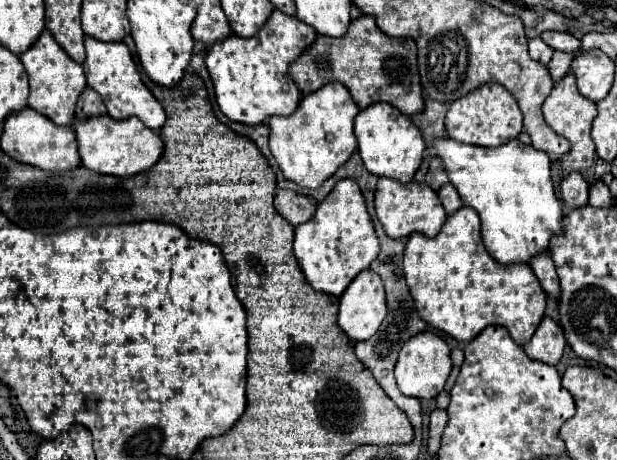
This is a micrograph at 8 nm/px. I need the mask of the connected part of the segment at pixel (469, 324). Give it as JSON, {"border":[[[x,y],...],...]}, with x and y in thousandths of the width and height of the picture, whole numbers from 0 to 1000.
{"border":[[[747,450],[741,463],[728,467],[712,515],[695,520],[689,511],[669,507],[660,520],[660,537],[656,537],[653,598],[663,620],[666,646],[673,650],[673,672],[676,672],[679,689],[686,698],[692,698],[695,707],[702,707],[705,715],[728,724],[741,741],[763,741],[786,711],[815,707],[838,750],[851,750],[864,733],[867,715],[874,711],[880,680],[883,680],[883,663],[887,663],[887,641],[877,628],[877,620],[857,576],[838,572],[828,580],[812,580],[802,563],[793,559],[793,550],[786,546],[786,533],[780,524],[776,467],[763,450]]]}

